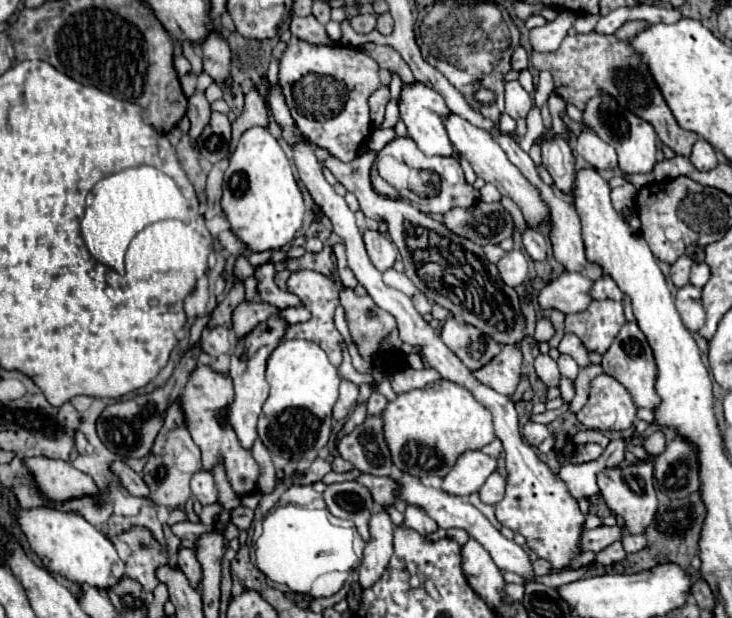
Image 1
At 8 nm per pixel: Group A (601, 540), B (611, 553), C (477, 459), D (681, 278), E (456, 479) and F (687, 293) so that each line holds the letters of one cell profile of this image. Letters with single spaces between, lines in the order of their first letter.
A
B
C E
D
F

